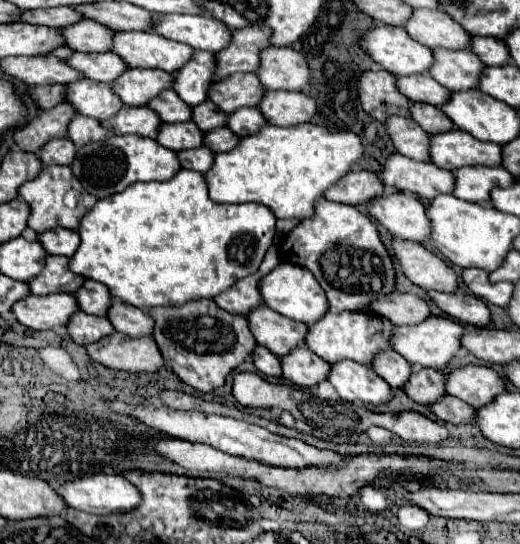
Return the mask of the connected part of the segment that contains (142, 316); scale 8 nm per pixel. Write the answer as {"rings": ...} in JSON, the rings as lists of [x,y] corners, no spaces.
{"rings":[[[118,298],[110,304],[106,318],[114,326],[116,332],[122,332],[126,336],[150,336],[154,328],[154,320],[140,308],[128,306],[126,302],[120,302]]]}

